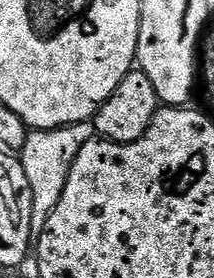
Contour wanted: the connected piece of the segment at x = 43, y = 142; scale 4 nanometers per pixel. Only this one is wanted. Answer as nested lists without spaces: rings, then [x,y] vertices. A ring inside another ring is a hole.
[[[93,122],[74,123],[72,126],[56,130],[33,130],[30,133],[18,158],[28,180],[28,187],[32,190],[32,230],[29,234],[31,246],[38,245],[40,236],[44,233],[44,227],[47,225],[48,217],[59,204],[60,197],[63,196],[64,185],[67,184],[68,173],[71,172],[71,167],[75,163],[80,149],[96,136],[97,131]]]

